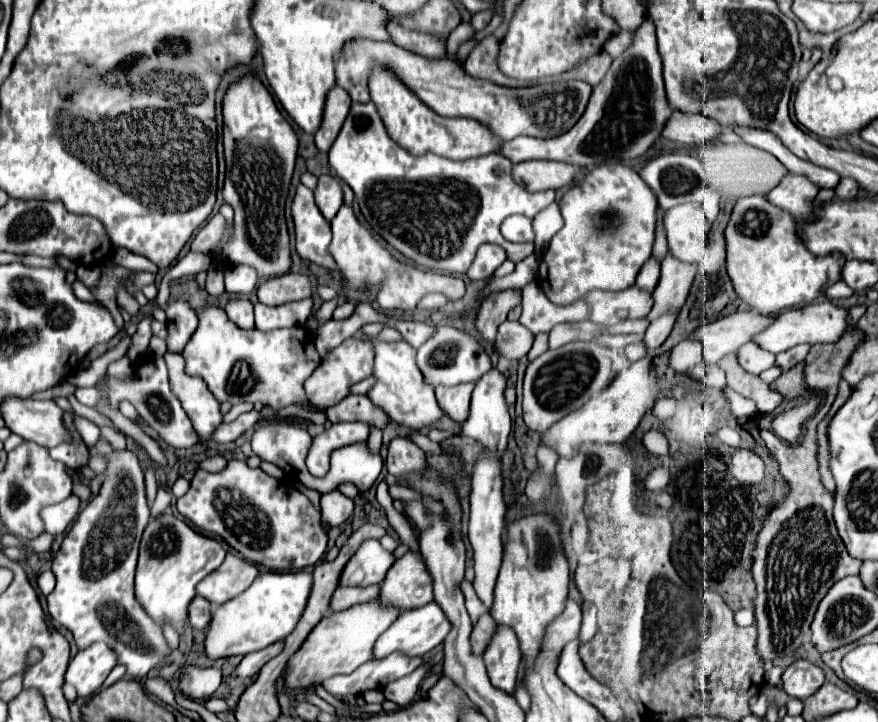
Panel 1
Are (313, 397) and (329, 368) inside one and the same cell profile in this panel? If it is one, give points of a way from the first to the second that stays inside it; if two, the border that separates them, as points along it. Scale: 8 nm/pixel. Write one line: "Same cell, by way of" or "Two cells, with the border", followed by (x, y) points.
Same cell, by way of (326, 383)

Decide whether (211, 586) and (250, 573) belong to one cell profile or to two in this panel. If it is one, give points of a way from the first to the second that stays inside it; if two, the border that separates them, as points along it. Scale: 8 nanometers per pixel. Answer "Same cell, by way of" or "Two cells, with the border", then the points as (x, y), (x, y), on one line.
Same cell, by way of (210, 582)

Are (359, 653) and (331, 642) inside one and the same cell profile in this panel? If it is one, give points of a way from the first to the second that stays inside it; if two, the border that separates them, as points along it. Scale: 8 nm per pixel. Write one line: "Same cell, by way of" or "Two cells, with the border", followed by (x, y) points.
Same cell, by way of (344, 651)

